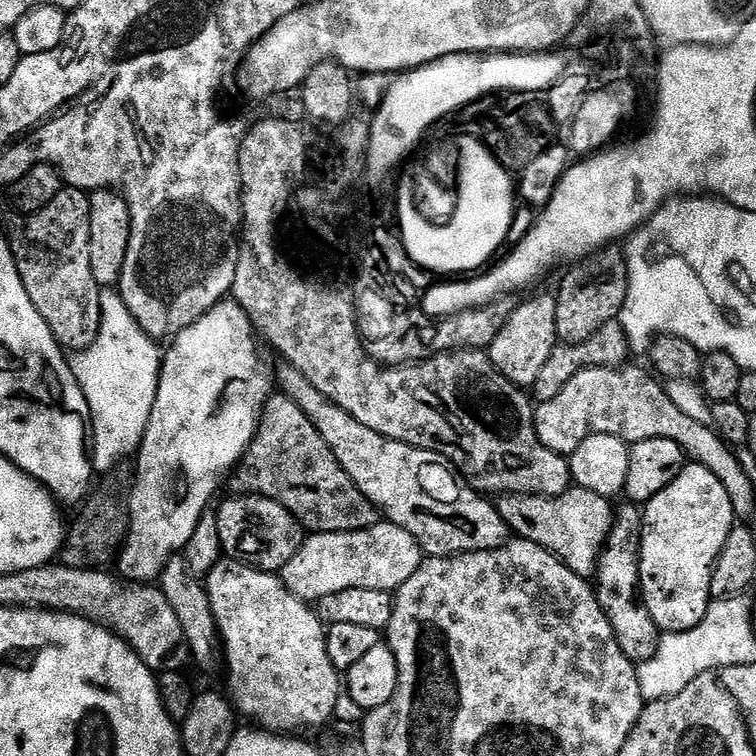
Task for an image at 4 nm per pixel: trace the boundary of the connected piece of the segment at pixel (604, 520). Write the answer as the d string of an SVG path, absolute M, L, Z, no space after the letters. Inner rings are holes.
M592 486L569 487L560 496L514 496L499 497L500 516L519 539L529 540L554 554L574 574L585 578L596 575L600 553L608 543L614 519L613 501L598 494Z

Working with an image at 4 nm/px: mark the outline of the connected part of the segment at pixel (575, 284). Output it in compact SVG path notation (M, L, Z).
M609 246L593 252L591 256L567 269L568 277L561 282L560 293L556 292L554 296L558 341L587 345L591 336L597 334L606 322L619 317L628 293L628 266L625 260L625 249Z

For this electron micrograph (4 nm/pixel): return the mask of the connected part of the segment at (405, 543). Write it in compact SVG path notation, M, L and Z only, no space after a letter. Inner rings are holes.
M377 522L357 532L311 533L294 558L286 562L282 579L284 585L305 602L319 602L330 594L355 588L395 593L416 576L425 560L425 549L407 530L391 522Z

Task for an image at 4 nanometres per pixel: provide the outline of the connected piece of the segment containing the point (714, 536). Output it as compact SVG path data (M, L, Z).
M688 462L685 463L683 470L678 474L678 478L674 478L674 482L670 482L670 486L666 486L666 490L662 490L653 500L649 500L647 504L643 505L642 515L644 517L644 527L640 529L640 594L646 602L646 610L650 610L650 618L654 618L654 622L661 633L690 631L704 620L708 605L714 600L712 594L712 567L715 566L716 559L720 557L720 551L726 546L726 538L732 533L738 520L734 506L730 502L730 494L726 494L726 486L722 486L722 482L718 482L714 473L706 470L701 464Z

